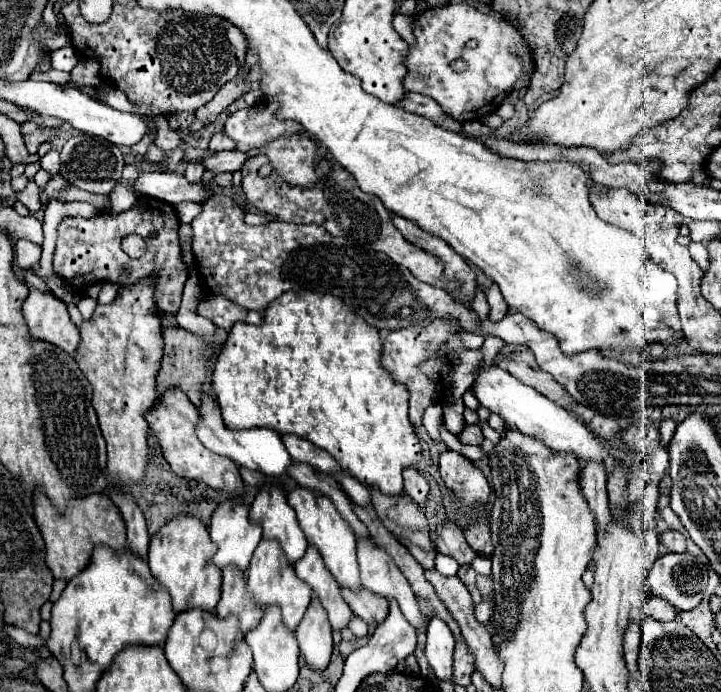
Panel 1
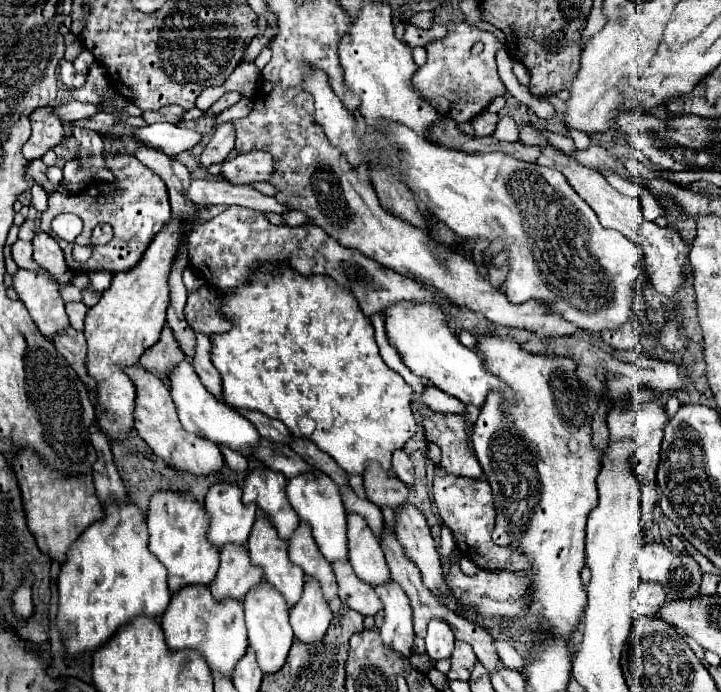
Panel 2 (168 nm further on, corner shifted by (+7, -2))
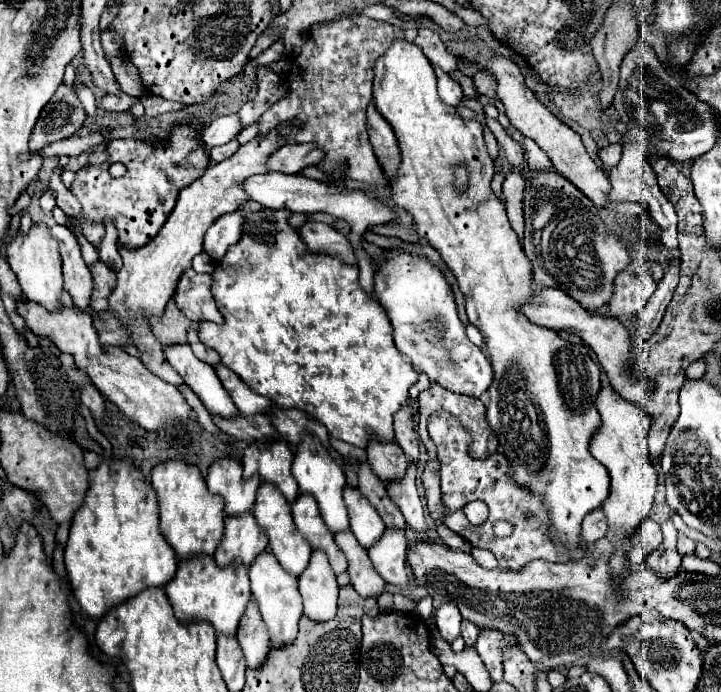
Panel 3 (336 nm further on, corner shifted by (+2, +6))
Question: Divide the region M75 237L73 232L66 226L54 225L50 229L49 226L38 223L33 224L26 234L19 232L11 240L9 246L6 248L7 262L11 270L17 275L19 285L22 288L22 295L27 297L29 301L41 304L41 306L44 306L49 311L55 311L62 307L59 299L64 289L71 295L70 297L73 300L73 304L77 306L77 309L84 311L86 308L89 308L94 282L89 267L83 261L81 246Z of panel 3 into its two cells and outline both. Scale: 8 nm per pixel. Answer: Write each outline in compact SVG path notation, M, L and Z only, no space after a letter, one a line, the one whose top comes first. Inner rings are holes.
M33 224L29 232L18 233L7 246L7 262L11 270L17 275L22 295L29 301L41 304L49 311L62 307L60 295L64 289L62 275L62 259L59 243L51 235L50 227L45 224Z
M54 225L50 231L59 243L64 290L69 292L77 309L84 311L90 306L94 282L89 267L83 261L81 246L66 226Z

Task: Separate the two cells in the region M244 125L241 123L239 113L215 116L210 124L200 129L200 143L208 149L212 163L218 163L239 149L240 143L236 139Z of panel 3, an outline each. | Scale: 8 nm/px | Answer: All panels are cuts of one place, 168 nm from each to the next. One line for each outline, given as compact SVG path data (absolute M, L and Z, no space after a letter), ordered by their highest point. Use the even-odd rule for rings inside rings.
M239 113L226 116L217 114L210 124L200 129L200 143L206 149L223 146L236 139L241 130L244 130L244 125Z
M237 139L227 142L223 146L215 146L211 149L208 149L208 154L211 157L212 163L218 163L226 158L230 158L231 155L239 149L240 143Z

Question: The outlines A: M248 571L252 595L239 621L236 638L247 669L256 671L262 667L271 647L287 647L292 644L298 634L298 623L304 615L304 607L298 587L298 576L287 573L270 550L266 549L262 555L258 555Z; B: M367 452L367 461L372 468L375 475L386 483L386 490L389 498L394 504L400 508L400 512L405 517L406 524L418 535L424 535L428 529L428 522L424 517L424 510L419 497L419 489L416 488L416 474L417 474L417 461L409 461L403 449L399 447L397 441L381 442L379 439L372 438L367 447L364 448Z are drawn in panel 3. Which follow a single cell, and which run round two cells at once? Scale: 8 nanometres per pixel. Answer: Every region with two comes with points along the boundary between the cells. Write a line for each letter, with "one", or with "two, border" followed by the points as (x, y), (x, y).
A: two, border (253, 594), (259, 614), (267, 628), (267, 636), (271, 646)
B: two, border (409, 461), (402, 476), (389, 480), (386, 483)

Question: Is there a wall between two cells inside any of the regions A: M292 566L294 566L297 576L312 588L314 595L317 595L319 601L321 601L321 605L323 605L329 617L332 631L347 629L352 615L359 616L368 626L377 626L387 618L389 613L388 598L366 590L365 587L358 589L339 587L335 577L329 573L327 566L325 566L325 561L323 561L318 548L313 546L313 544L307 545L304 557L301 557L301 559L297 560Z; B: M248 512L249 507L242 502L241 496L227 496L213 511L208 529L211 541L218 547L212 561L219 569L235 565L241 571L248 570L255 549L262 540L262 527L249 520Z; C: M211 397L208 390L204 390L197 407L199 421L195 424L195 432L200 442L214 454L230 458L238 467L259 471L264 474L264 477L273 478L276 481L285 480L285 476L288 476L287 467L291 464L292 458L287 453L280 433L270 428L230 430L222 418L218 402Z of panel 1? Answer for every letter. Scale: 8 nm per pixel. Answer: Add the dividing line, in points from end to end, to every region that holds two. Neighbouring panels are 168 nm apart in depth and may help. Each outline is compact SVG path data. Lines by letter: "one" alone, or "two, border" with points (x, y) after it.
A: two, border (342, 587), (341, 594), (344, 602), (353, 614)
B: one
C: one

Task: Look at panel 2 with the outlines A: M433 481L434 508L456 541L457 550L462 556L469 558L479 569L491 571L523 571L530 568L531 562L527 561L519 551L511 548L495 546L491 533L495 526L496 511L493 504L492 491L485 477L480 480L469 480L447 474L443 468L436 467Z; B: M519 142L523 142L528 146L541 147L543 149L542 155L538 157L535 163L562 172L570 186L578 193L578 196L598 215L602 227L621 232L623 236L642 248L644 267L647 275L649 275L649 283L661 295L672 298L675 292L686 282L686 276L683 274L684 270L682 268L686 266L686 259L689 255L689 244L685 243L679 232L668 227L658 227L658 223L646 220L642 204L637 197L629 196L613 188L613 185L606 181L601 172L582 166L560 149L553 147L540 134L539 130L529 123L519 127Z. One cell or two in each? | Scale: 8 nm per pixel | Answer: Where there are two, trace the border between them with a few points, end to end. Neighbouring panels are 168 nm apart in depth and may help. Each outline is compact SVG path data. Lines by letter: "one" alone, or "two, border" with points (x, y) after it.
A: one
B: one

